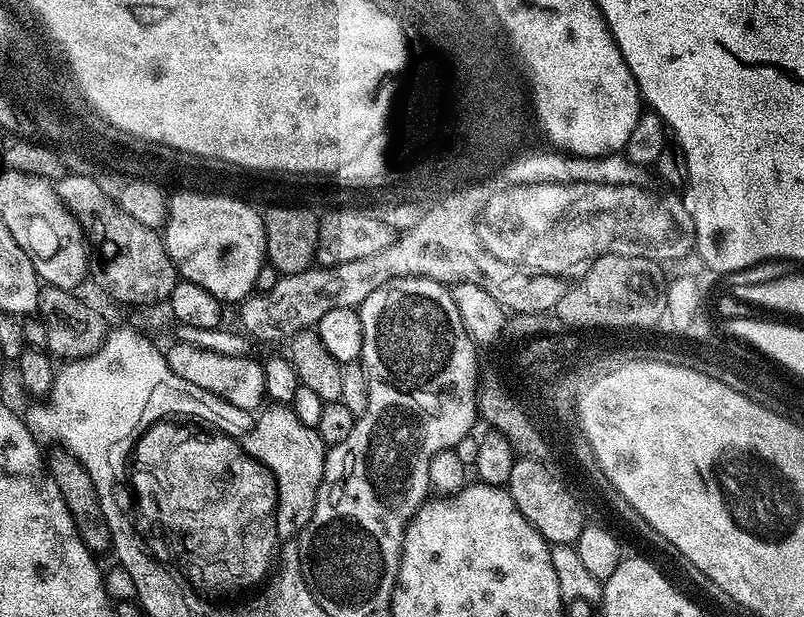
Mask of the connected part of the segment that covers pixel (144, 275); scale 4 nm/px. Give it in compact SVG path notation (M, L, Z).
M66 176L57 179L54 184L62 202L78 217L81 228L86 230L90 280L120 304L156 306L159 300L160 303L167 301L176 285L178 273L161 233L130 218L130 214L126 214L111 195L104 193L100 183L94 177Z

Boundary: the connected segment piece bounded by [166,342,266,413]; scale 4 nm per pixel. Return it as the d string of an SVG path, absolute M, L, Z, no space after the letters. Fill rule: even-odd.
M172 342L166 348L166 355L170 370L174 370L178 378L191 382L194 386L202 386L202 390L210 390L210 394L230 402L230 406L238 406L242 410L255 413L265 403L264 366L259 359L252 360L251 355L214 354L214 350L202 350L202 346L179 342Z

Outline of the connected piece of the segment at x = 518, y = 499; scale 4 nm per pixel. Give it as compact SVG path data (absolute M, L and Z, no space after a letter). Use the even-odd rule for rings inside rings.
M517 458L506 487L510 498L514 498L514 506L518 506L520 513L534 525L540 537L548 541L549 545L577 543L586 525L585 509L579 500L571 496L563 479L547 463Z

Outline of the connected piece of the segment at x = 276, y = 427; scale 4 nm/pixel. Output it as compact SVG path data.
M272 404L253 419L252 428L244 435L242 443L246 454L265 464L276 479L277 537L284 542L299 537L314 514L318 490L324 477L326 446L322 438L315 428L306 426L306 422L294 414L291 406Z

